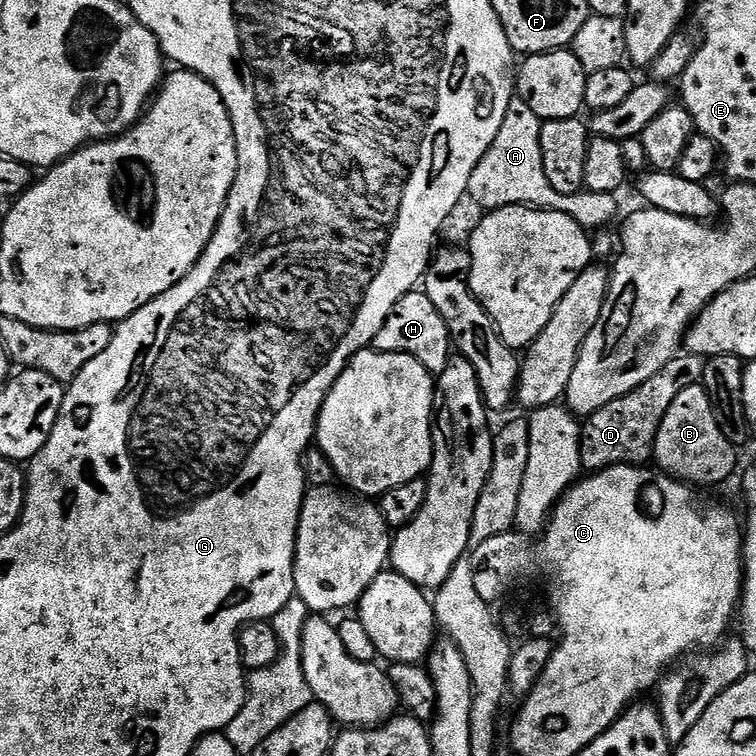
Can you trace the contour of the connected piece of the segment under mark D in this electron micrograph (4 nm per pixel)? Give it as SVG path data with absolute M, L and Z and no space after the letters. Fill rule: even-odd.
M685 351L676 355L654 378L642 382L638 390L630 390L622 398L602 406L593 416L583 421L580 430L580 463L589 473L601 472L604 468L612 468L616 464L645 463L644 459L652 456L652 448L656 445L658 426L662 426L662 418L666 418L666 410L690 386L701 383L704 378L705 357L696 356Z

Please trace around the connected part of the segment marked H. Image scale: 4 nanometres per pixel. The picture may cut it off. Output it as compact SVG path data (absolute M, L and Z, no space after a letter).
M422 290L410 291L398 301L394 310L390 310L386 322L382 322L382 330L378 330L371 347L377 352L406 354L422 362L422 366L426 366L426 370L433 374L446 370L454 355L452 335L448 332L446 322L442 314L438 314L434 302L430 302L430 298Z

